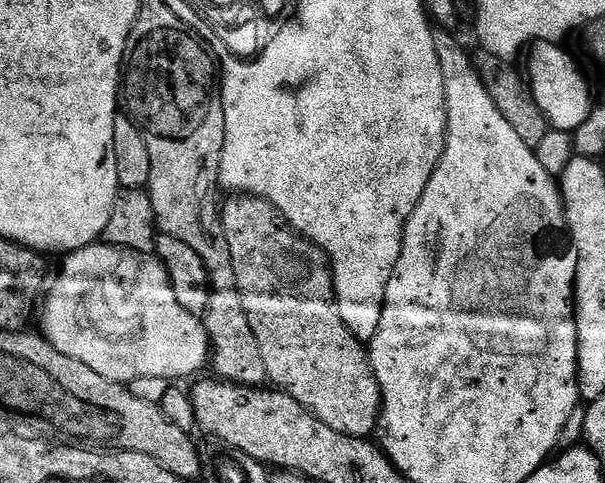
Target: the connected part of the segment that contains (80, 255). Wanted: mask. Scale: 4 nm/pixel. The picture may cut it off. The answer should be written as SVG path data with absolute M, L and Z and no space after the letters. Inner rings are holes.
M96 244L94 246L86 246L80 250L72 250L70 254L66 255L62 259L63 267L59 270L59 275L55 279L50 279L49 285L45 290L45 297L41 302L41 310L43 306L43 330L41 329L42 337L46 338L48 344L52 346L57 352L61 352L65 356L73 356L73 360L81 360L81 364L89 364L89 368L93 368L93 372L97 372L101 376L105 376L110 382L121 382L124 384L129 384L134 378L165 378L168 380L174 380L174 378L187 378L190 374L195 374L198 372L202 366L206 367L209 362L209 343L207 341L207 331L203 328L203 323L200 321L196 315L185 312L185 308L181 308L181 304L177 304L177 298L173 296L173 288L171 287L171 281L167 276L167 269L164 268L162 262L158 258L152 256L147 252L140 252L137 250L123 250L120 246L108 246L106 244Z

